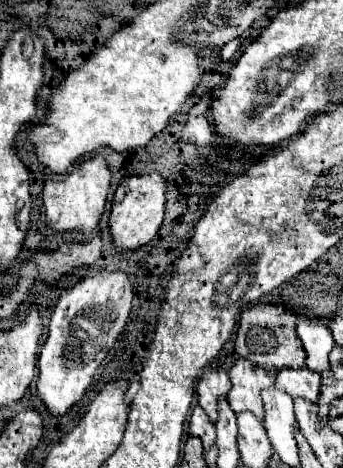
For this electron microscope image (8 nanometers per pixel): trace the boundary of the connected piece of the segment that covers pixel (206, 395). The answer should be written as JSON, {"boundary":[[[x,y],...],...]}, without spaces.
{"boundary":[[[222,371],[206,373],[198,381],[198,405],[208,413],[210,421],[218,421],[218,397],[226,397],[230,393],[230,379]]]}

